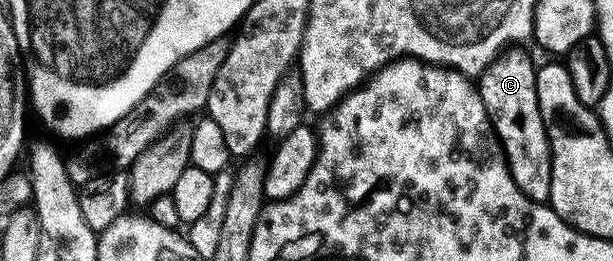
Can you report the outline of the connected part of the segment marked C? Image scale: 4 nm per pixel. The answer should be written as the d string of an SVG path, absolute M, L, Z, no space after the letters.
M511 46L500 51L495 61L488 64L483 75L478 77L477 87L487 118L507 158L513 182L530 200L547 202L551 199L551 143L547 141L547 131L537 102L537 64L531 61L529 53L521 49Z

